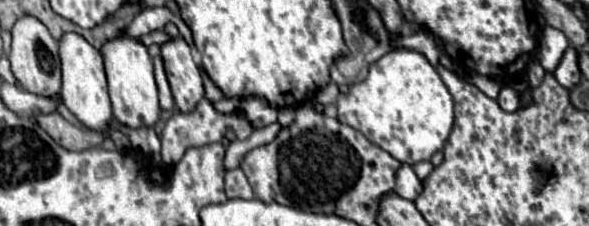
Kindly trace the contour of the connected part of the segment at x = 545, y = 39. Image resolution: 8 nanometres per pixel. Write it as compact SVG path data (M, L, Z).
M546 25L538 39L540 39L538 40L538 54L536 54L538 61L544 66L546 72L552 72L558 66L564 50L568 48L568 38L560 30Z

